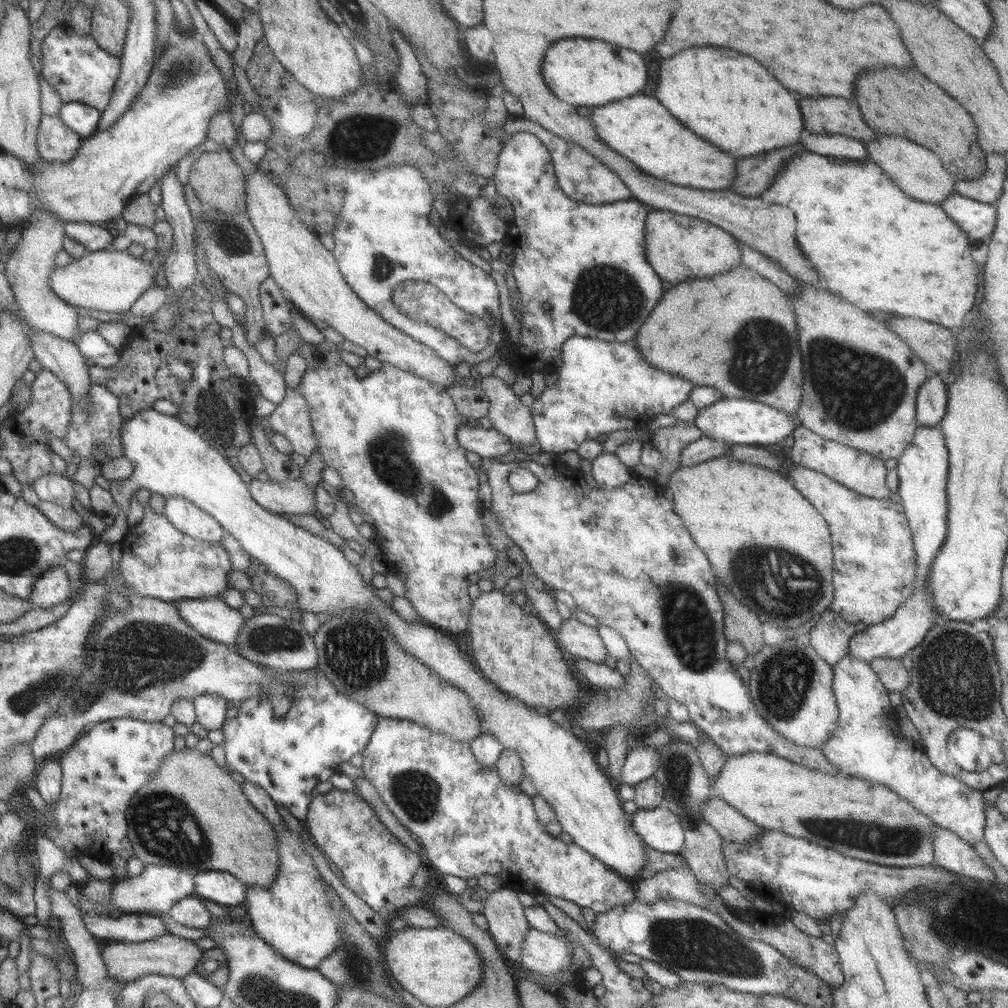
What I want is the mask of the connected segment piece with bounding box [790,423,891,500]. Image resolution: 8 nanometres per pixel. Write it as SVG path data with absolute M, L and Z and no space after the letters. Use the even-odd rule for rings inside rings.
M799 423L796 430L794 430L793 436L795 442L792 450L790 450L791 462L796 462L800 466L806 466L806 468L816 470L816 472L833 478L836 482L862 496L869 496L878 500L890 499L891 490L887 485L889 470L880 457L874 457L866 452L827 440Z

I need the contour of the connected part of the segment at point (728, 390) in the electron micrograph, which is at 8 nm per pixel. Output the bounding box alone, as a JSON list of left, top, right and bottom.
[634,264,804,420]

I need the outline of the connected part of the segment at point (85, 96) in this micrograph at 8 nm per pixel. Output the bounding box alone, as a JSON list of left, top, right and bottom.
[40,22,122,112]

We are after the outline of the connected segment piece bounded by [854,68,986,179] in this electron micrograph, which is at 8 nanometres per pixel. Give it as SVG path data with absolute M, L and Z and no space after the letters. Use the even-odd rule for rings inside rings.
M876 68L858 74L854 94L870 128L882 134L900 134L925 146L938 155L956 179L975 179L984 172L986 152L976 142L978 126L974 126L974 119L950 94L916 68Z

